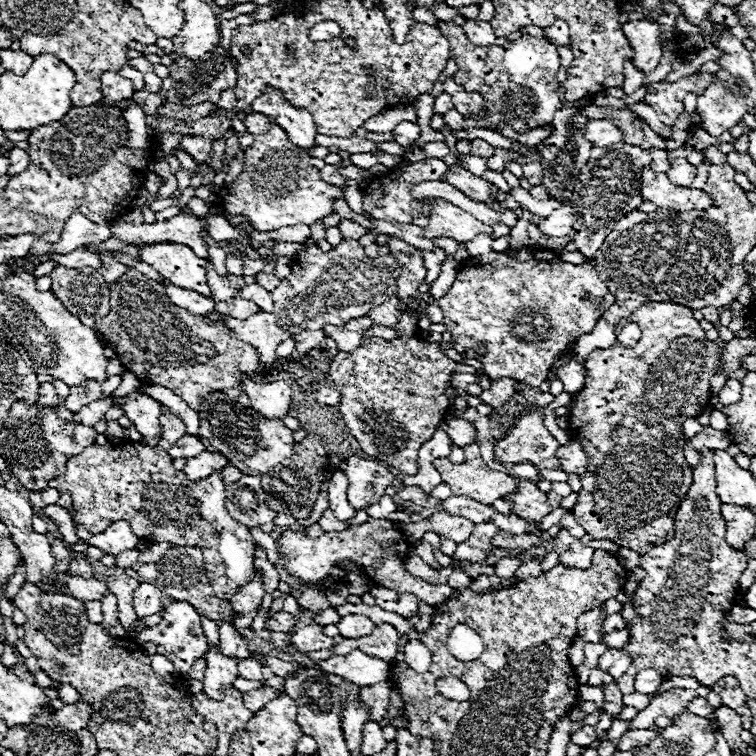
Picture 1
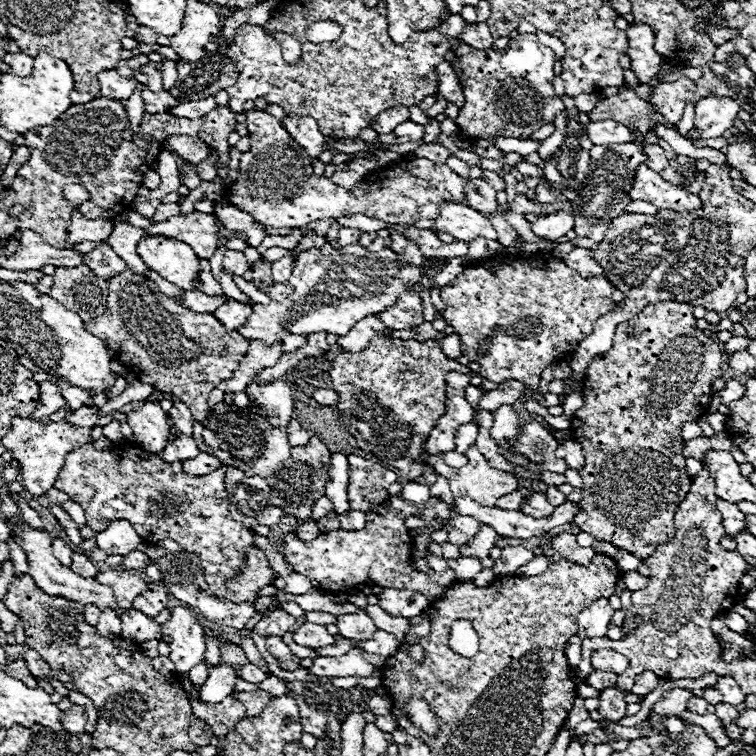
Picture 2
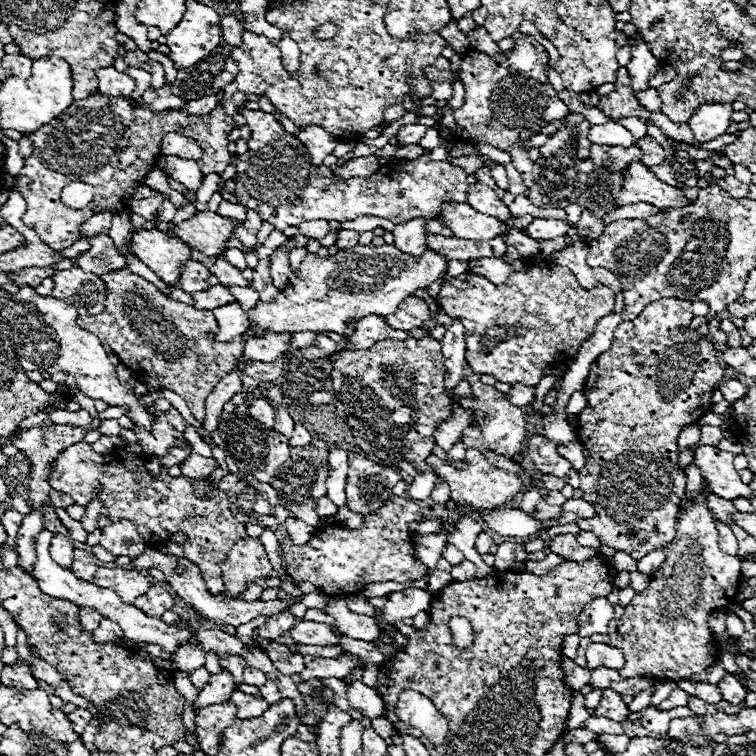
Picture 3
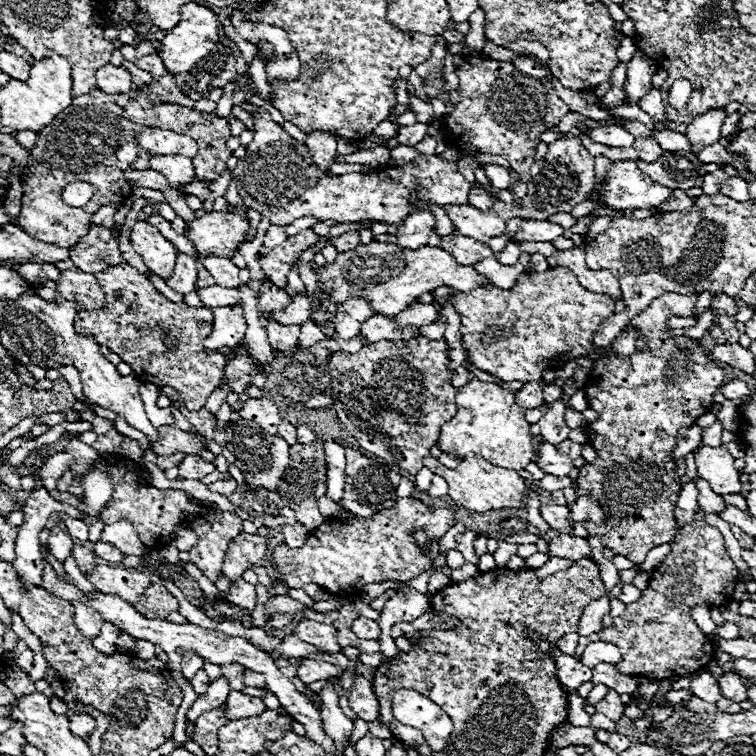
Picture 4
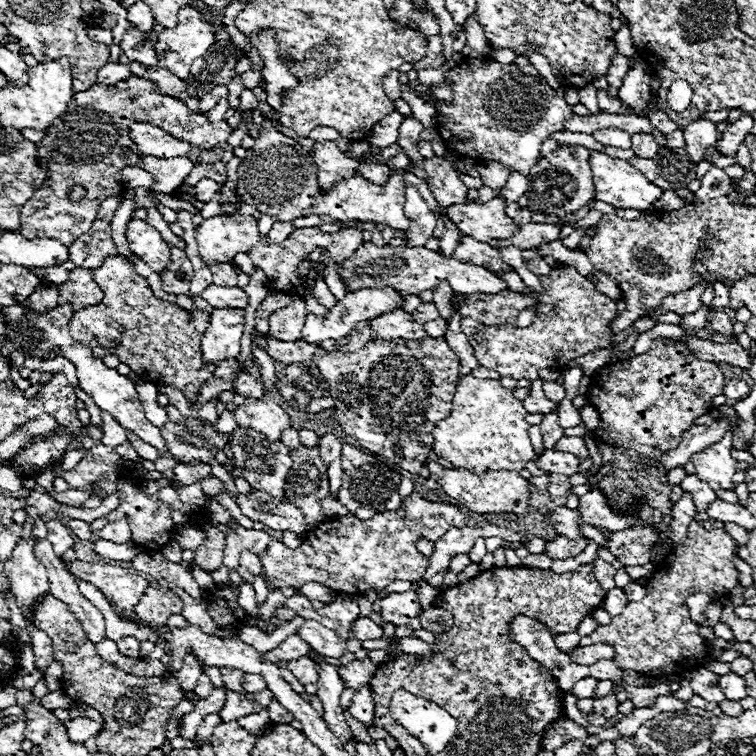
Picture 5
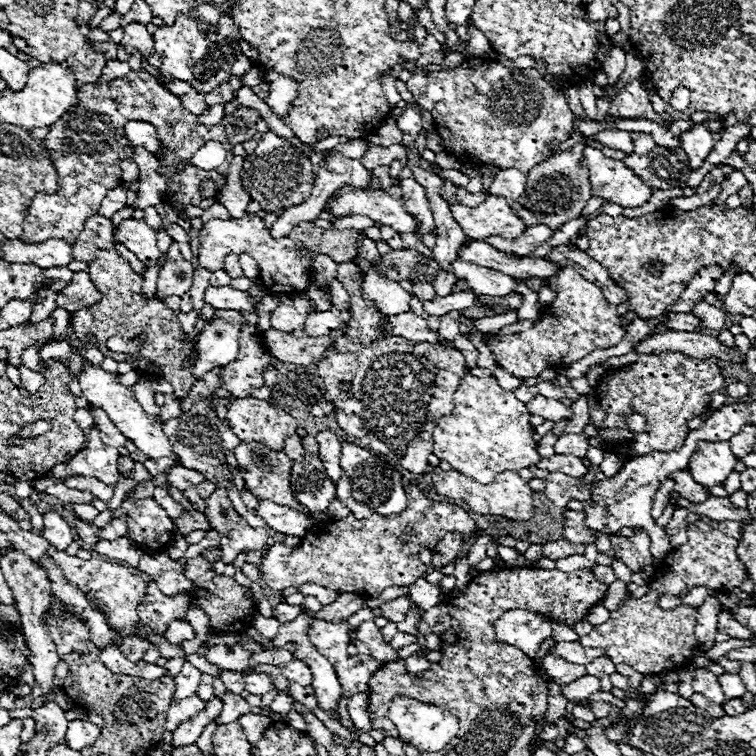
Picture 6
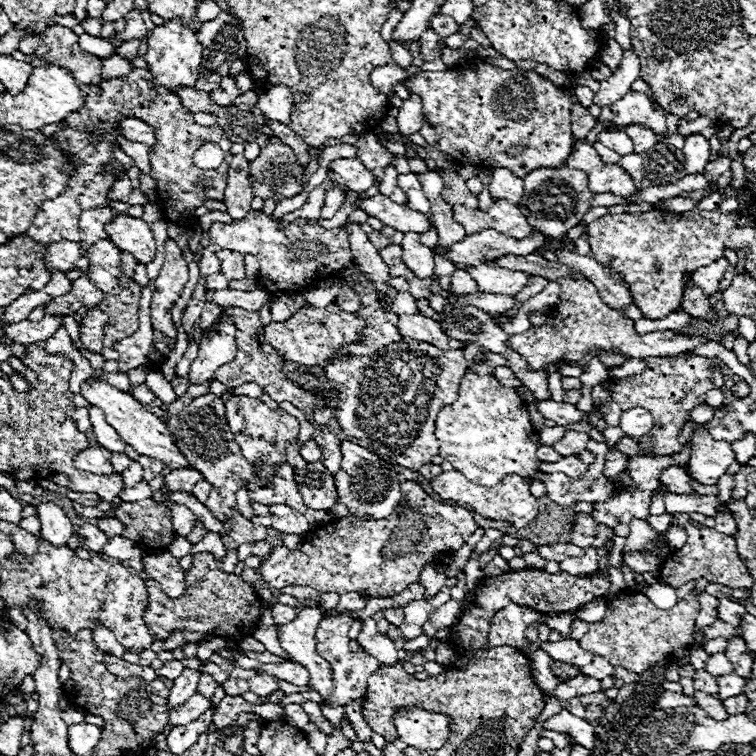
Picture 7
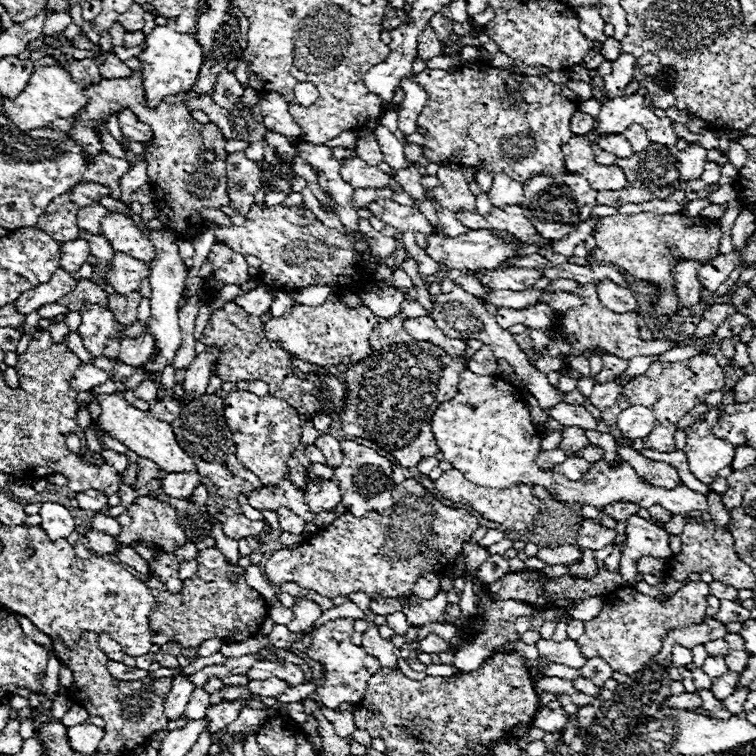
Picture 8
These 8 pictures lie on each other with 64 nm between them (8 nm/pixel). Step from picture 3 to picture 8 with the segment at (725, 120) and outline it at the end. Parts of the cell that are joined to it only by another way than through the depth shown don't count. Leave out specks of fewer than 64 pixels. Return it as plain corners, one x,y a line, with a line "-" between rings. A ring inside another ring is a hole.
690,142
680,154
678,154
678,170
680,170
680,180
696,180
704,172
704,164
708,162
706,158
706,148

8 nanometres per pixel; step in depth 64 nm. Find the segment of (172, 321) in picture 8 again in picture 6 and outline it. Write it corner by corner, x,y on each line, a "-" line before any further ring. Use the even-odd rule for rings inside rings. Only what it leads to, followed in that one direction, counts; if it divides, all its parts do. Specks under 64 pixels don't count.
172,242
170,252
172,256
168,256
158,274
156,296
160,300
166,296
182,296
190,290
192,284
192,264
182,258
178,242
-
140,379
131,388
134,390
134,396
138,398
138,402
142,404
142,408
146,412
150,412
150,416
154,416
154,418
160,420
160,406
156,406
156,402
154,402
154,391
150,382
145,379

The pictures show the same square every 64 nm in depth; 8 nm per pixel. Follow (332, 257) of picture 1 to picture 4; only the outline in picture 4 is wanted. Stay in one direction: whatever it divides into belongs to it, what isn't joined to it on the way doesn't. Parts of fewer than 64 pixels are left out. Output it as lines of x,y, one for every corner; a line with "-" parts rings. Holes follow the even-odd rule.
360,244
356,250
350,250
346,254
338,254
334,262
328,262
324,268
314,264
314,272
318,276
318,288
314,296
310,296
306,290
292,296
292,302
282,310
268,312
268,320
276,320
282,326
292,324
306,324
312,320
312,298
318,302
318,306
326,312
326,320
334,322
336,310
340,304
344,304
350,298
366,298
370,308
376,314
396,316
402,312
412,300
416,300
422,292
432,292
438,286
452,286
460,292
470,292
476,286
488,282
484,276
476,274
472,266
460,266
454,262
450,254
446,254
442,248
424,246
420,250
404,250
396,244

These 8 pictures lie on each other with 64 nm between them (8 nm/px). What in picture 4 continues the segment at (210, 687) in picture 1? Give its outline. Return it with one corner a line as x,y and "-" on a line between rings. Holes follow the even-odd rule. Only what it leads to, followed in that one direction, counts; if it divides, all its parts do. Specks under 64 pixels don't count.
224,676
212,680
210,686
208,686
208,690
206,690
206,694
200,694
200,696
194,700
194,704
190,706
186,718
188,718
190,722
196,722
196,718
198,718
202,712
212,710
212,708
218,708
218,706
224,706
230,690
232,690
232,688
230,688
230,684
228,684
228,680
226,680

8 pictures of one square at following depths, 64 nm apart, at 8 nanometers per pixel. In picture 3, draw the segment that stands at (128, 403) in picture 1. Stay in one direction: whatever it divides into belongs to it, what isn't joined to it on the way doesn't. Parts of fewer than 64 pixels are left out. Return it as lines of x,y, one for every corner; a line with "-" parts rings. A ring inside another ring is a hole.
156,412
152,416
152,430
136,426
134,432
144,454
164,456
170,446
178,446
182,440
182,432
174,430
174,426
168,422
164,412

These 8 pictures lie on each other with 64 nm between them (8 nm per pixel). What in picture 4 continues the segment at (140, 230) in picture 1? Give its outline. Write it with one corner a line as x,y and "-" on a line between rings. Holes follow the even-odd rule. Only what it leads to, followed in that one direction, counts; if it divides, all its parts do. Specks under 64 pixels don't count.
206,212
202,218
194,218
186,232
200,254
230,258
232,252
244,242
246,230
248,220
242,216

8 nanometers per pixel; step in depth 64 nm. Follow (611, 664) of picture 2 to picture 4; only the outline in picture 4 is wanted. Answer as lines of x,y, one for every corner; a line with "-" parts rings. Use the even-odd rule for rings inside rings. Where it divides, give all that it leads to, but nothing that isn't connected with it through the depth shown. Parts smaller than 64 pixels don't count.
590,642
586,646
586,650
582,652
582,664
584,666
590,666
594,668
596,664
600,662
610,662
614,666
618,666
618,662
622,660
618,648
614,644
608,644
608,642

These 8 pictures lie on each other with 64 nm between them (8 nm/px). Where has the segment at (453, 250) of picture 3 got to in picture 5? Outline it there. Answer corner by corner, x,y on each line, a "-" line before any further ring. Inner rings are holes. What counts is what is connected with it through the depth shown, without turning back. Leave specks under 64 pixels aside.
460,238
456,250
454,250
454,258
460,262
470,262
476,266
486,266
490,264
492,270
508,270
510,266
504,264
500,260
500,252
492,246
488,246
486,242
478,242
474,238

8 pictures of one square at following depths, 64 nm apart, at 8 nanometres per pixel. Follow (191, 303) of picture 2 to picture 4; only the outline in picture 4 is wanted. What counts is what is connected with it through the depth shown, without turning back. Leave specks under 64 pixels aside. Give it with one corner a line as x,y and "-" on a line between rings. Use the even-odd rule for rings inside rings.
218,284
208,286
206,290
196,292
202,300
202,306
206,308
216,308
216,306
238,306
240,304
240,294
234,288
222,288

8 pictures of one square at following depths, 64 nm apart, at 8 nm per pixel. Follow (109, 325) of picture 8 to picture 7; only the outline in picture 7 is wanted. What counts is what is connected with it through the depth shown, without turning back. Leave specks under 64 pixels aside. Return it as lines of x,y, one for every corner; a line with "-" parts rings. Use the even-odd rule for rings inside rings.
100,312
100,320
96,318
84,318
84,324
80,328
80,340
84,344
86,350
92,350
92,352
100,352
102,350
102,326
108,322
106,314

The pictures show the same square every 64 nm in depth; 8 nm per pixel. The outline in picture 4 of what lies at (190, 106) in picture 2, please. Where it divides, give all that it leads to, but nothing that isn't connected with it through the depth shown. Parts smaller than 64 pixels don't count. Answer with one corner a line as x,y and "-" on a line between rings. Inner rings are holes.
222,88
212,90
208,96
204,96
204,98
200,98
200,100
194,102
194,110
198,110
198,112
212,112
216,108
220,96
222,96

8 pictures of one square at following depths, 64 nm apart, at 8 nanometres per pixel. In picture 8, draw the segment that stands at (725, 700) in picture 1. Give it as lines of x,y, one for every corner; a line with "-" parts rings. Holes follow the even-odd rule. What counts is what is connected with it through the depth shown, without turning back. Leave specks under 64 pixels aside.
728,670
728,672
722,674
720,678
712,678
712,694
714,694
718,700
724,700
724,698
728,698
730,694
734,694
736,684
738,684
738,674
732,672
732,670

